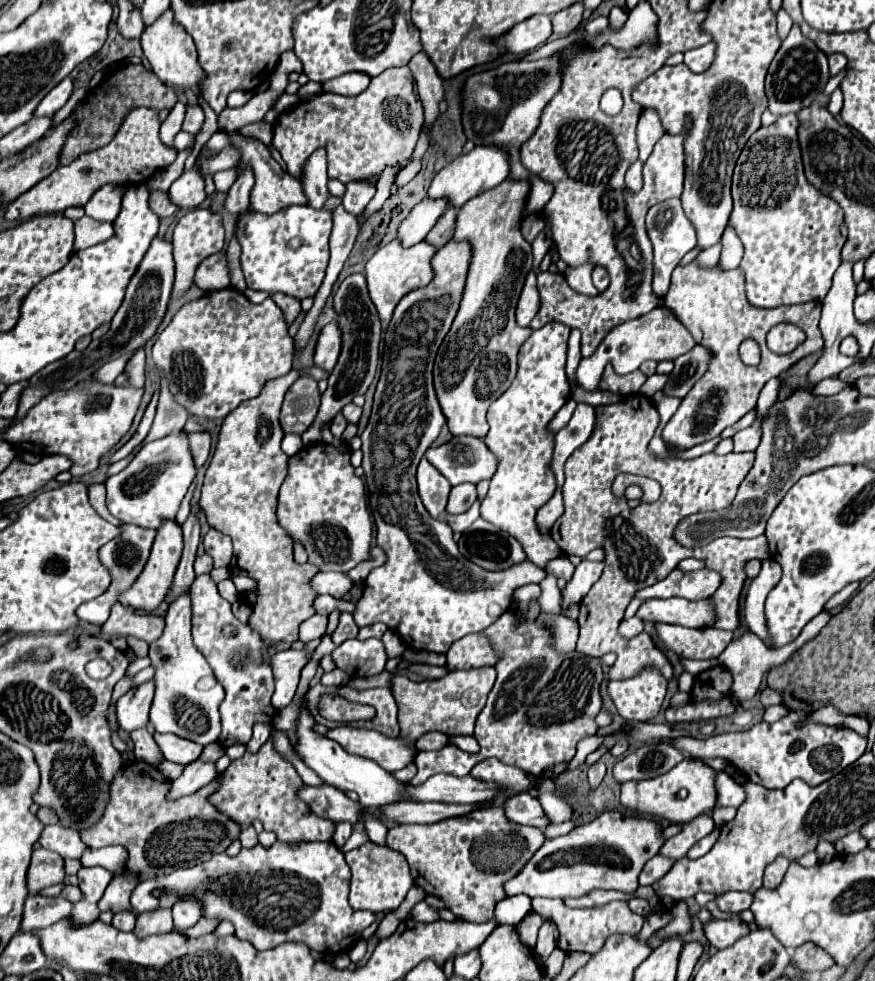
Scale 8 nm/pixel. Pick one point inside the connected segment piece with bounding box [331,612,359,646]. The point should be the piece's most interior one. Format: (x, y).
(347, 628)

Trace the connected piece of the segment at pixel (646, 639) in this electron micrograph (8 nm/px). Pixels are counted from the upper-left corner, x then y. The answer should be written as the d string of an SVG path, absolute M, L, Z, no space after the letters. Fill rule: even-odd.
M639 393L627 395L619 404L599 406L595 424L595 432L591 434L587 444L577 448L565 464L565 514L551 528L553 540L565 554L583 556L599 546L605 546L607 552L603 576L593 584L593 588L580 603L578 620L583 609L587 610L587 617L585 625L579 625L576 650L597 658L607 652L615 652L617 662L609 670L611 680L631 678L645 666L657 666L663 676L671 680L675 676L673 666L647 632L643 632L641 638L623 638L617 628L623 620L625 608L629 606L629 598L635 596L635 592L663 580L683 558L689 556L705 560L707 568L723 576L723 584L713 594L713 602L717 604L719 612L717 624L725 630L739 628L739 596L747 580L745 564L753 558L769 558L767 538L717 538L707 546L701 546L699 550L681 546L673 538L673 530L679 520L683 520L683 516L727 508L735 498L737 486L749 474L755 462L755 452L731 452L727 456L703 454L685 462L667 462L667 458L655 456L649 450L649 440L653 438L653 432L659 424L659 414L651 399ZM621 472L657 480L661 484L659 500L643 502L634 509L629 508L627 501L640 499L642 489L638 485L631 485L626 489L623 498L617 498L611 492L611 484Z

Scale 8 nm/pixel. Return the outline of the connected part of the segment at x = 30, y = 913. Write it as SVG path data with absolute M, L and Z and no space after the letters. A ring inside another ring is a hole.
M29 896L27 902L25 902L25 912L23 912L23 932L31 932L33 928L45 928L45 926L51 926L63 918L67 918L71 914L71 908L73 904L61 896L55 896L55 898L47 898L43 900L43 896Z

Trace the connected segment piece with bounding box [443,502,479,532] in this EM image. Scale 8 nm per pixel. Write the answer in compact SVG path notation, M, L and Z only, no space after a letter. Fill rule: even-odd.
M475 502L475 504L471 506L471 510L465 512L465 514L461 514L461 516L443 514L443 520L451 526L453 532L463 532L463 530L467 530L469 524L471 524L473 520L477 520L477 518L479 518L479 502Z

